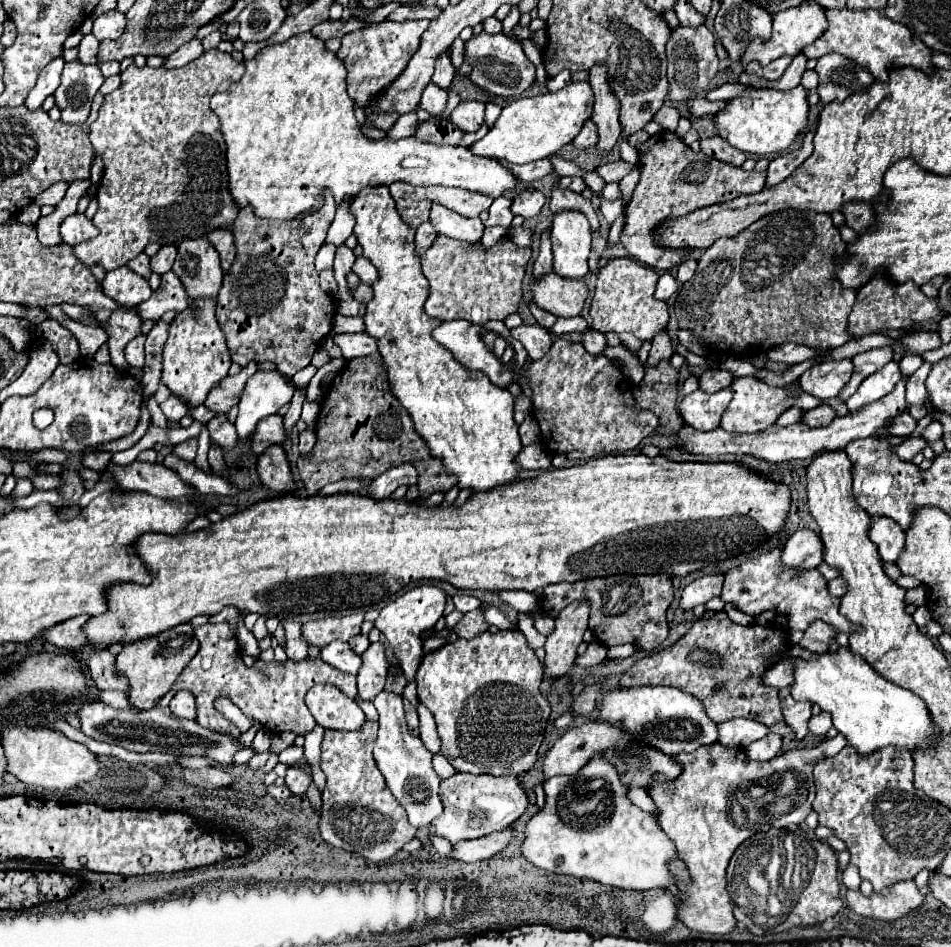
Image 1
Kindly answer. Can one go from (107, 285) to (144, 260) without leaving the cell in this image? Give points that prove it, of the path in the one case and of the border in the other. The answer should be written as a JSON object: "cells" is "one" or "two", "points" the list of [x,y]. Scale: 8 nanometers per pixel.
{"cells":"two","points":[[127,266],[130,266],[130,269],[132,269],[132,271],[136,271],[136,273],[139,273],[140,275],[142,275],[142,277],[148,279]]}

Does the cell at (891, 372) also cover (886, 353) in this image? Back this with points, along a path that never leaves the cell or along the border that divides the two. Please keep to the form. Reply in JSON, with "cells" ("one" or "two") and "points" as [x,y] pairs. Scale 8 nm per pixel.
{"cells":"two","points":[[845,402],[858,390],[858,387],[864,382],[866,377],[876,373],[876,371],[881,371],[888,363],[894,360]]}

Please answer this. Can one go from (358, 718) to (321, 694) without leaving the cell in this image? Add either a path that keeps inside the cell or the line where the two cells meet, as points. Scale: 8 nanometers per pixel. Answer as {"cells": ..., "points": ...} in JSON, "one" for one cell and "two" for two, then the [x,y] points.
{"cells":"one","points":[[342,713]]}

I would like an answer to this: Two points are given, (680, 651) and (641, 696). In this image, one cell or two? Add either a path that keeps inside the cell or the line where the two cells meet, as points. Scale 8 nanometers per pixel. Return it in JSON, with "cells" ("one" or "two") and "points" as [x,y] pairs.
{"cells":"two","points":[[621,688],[641,686],[675,687],[680,691],[695,695],[702,702],[710,719],[718,724]]}

